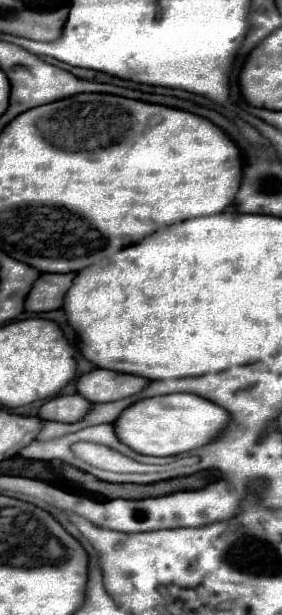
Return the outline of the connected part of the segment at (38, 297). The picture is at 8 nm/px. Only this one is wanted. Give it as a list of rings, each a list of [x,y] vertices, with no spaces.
[[[42,274],[26,298],[26,312],[50,312],[64,304],[68,286],[76,274]]]

